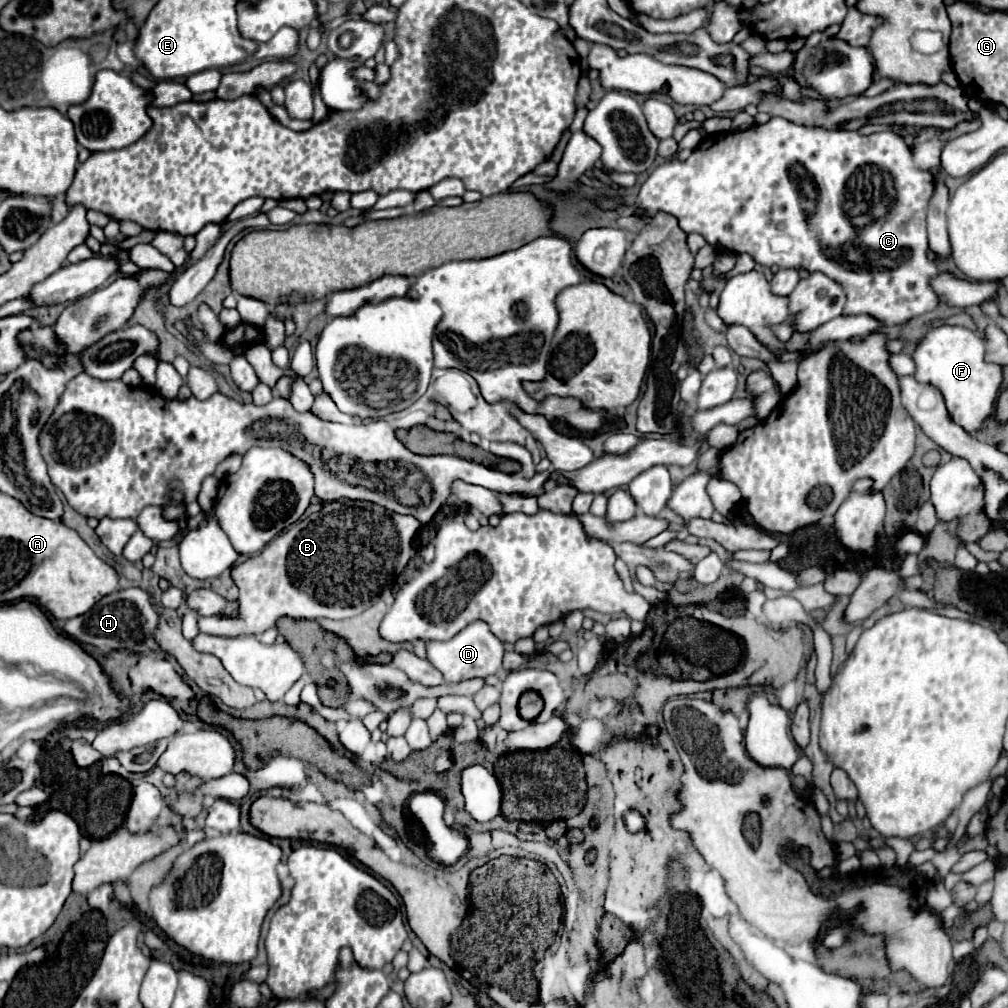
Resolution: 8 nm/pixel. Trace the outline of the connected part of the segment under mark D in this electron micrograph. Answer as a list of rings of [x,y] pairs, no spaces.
[[[485,621],[469,623],[449,641],[427,641],[425,645],[427,645],[427,661],[441,671],[447,683],[459,683],[473,677],[495,675],[501,669],[503,643],[489,631],[489,625],[485,625]]]

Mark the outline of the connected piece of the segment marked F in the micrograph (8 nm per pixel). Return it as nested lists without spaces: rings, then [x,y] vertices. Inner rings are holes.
[[[955,325],[929,327],[913,351],[913,361],[917,367],[915,379],[919,383],[929,383],[943,393],[951,419],[967,429],[967,433],[977,431],[985,417],[995,413],[995,403],[1001,391],[1003,371],[999,365],[987,363],[983,355],[985,341],[973,331]]]

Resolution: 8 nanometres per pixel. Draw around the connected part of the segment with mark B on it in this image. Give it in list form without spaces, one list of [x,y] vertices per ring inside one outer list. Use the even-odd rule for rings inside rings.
[[[333,501],[313,517],[301,519],[267,547],[233,569],[239,587],[237,617],[200,616],[201,633],[219,637],[261,635],[281,617],[345,619],[369,609],[415,555],[413,537],[421,523],[365,501]]]

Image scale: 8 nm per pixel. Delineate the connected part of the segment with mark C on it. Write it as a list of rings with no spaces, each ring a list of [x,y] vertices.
[[[771,117],[765,125],[753,125],[747,131],[729,131],[729,133],[719,133],[719,135],[709,135],[705,137],[699,145],[711,145],[711,147],[697,147],[691,157],[687,161],[667,161],[663,165],[659,165],[649,179],[643,183],[641,191],[639,191],[639,199],[637,205],[639,209],[645,209],[647,215],[645,217],[637,217],[637,215],[623,215],[617,219],[617,225],[625,231],[631,233],[639,233],[645,223],[647,217],[655,211],[667,211],[671,215],[675,215],[679,219],[679,225],[685,233],[699,233],[701,237],[707,239],[709,245],[719,245],[721,251],[729,251],[729,253],[749,253],[759,265],[771,267],[771,265],[779,265],[783,267],[791,267],[791,269],[803,269],[807,273],[813,271],[821,271],[825,275],[829,275],[835,283],[839,283],[845,289],[847,295],[847,303],[843,309],[843,315],[871,315],[875,317],[881,325],[891,327],[891,325],[901,325],[913,317],[919,317],[923,313],[933,311],[941,301],[939,297],[933,293],[933,289],[929,287],[929,279],[935,277],[939,273],[937,263],[931,261],[927,257],[927,231],[925,231],[925,215],[927,215],[927,207],[929,207],[929,199],[933,195],[935,189],[935,181],[929,173],[923,173],[919,169],[915,169],[913,159],[911,159],[911,149],[909,145],[903,141],[903,137],[899,137],[897,133],[871,133],[871,135],[859,135],[857,131],[827,131],[827,129],[811,129],[811,127],[803,127],[803,125],[795,125],[789,123],[781,117]]]

